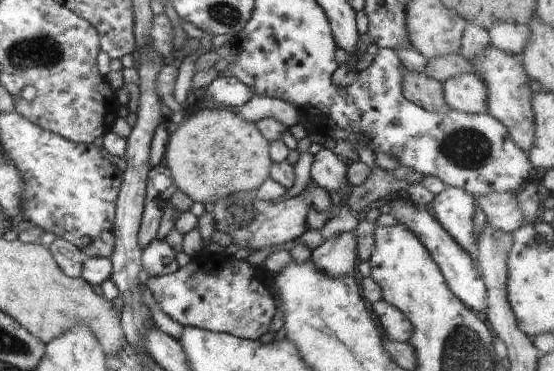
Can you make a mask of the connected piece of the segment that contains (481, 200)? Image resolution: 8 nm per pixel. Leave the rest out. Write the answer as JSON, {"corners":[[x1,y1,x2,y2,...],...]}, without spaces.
{"corners":[[491,192,477,196,475,199,476,205,485,213,489,226,509,233,519,229,525,223,516,197,517,193]]}

